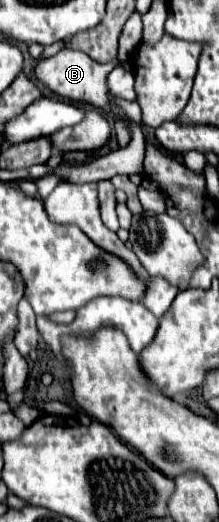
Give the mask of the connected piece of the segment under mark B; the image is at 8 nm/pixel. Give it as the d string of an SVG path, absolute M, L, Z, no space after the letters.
M63 49L57 55L43 59L37 63L35 67L35 79L41 81L45 87L49 87L53 93L69 99L69 101L81 101L81 103L89 103L101 111L107 113L107 117L113 121L115 133L117 133L117 143L119 147L125 147L131 141L131 131L127 129L127 125L123 125L123 121L115 121L115 113L111 113L111 105L107 105L107 75L109 71L118 65L117 58L113 61L101 64L93 61L87 53L81 51L73 51L73 49Z

